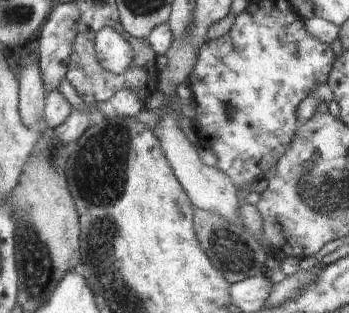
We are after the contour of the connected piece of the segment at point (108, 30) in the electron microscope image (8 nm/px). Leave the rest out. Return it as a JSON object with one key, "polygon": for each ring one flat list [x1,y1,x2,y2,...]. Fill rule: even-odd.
{"polygon":[[102,27,96,33,95,53,106,71,118,75,128,71,135,56,130,43,112,27]]}

